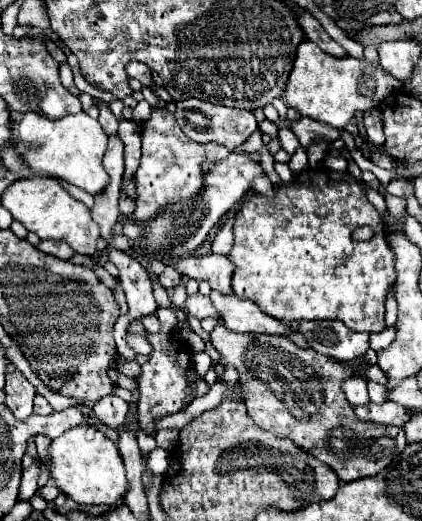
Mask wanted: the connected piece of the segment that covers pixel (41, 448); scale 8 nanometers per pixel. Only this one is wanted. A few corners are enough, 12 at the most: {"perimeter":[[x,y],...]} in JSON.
{"perimeter":[[37,435],[35,444],[40,459],[50,469],[50,459],[46,449],[50,439]]}

